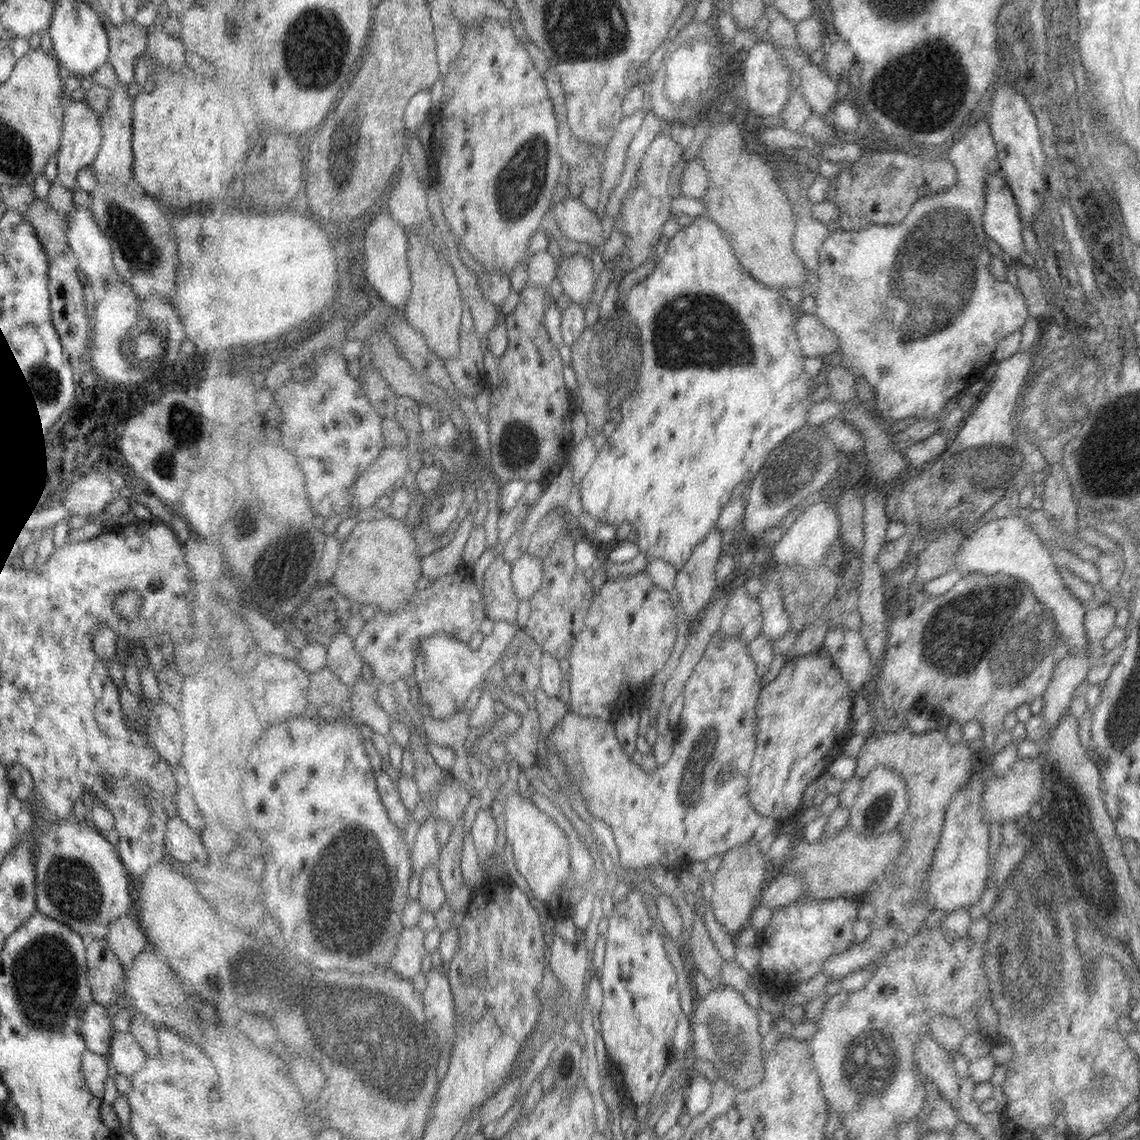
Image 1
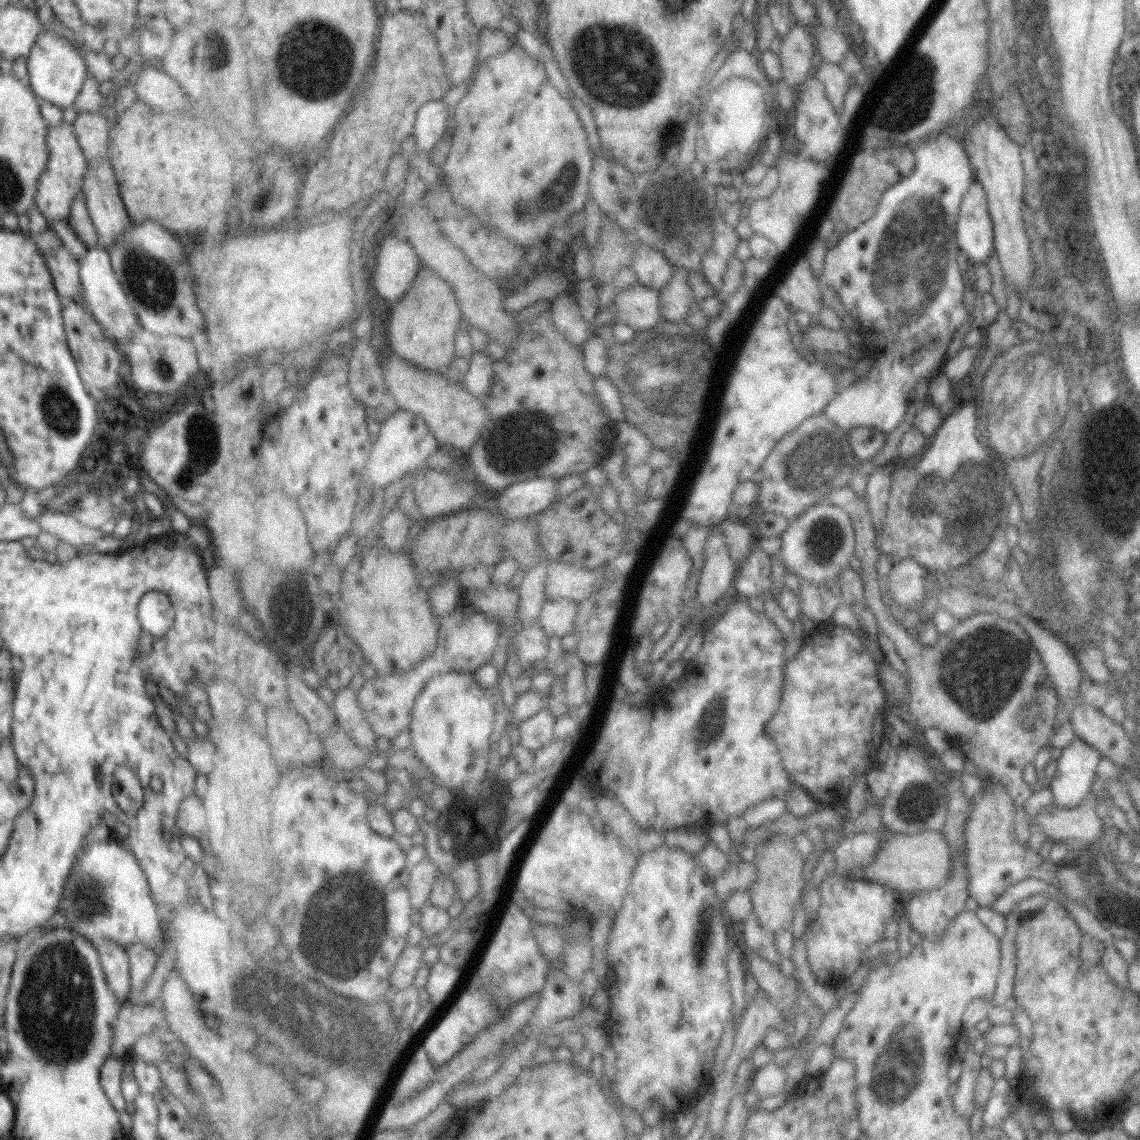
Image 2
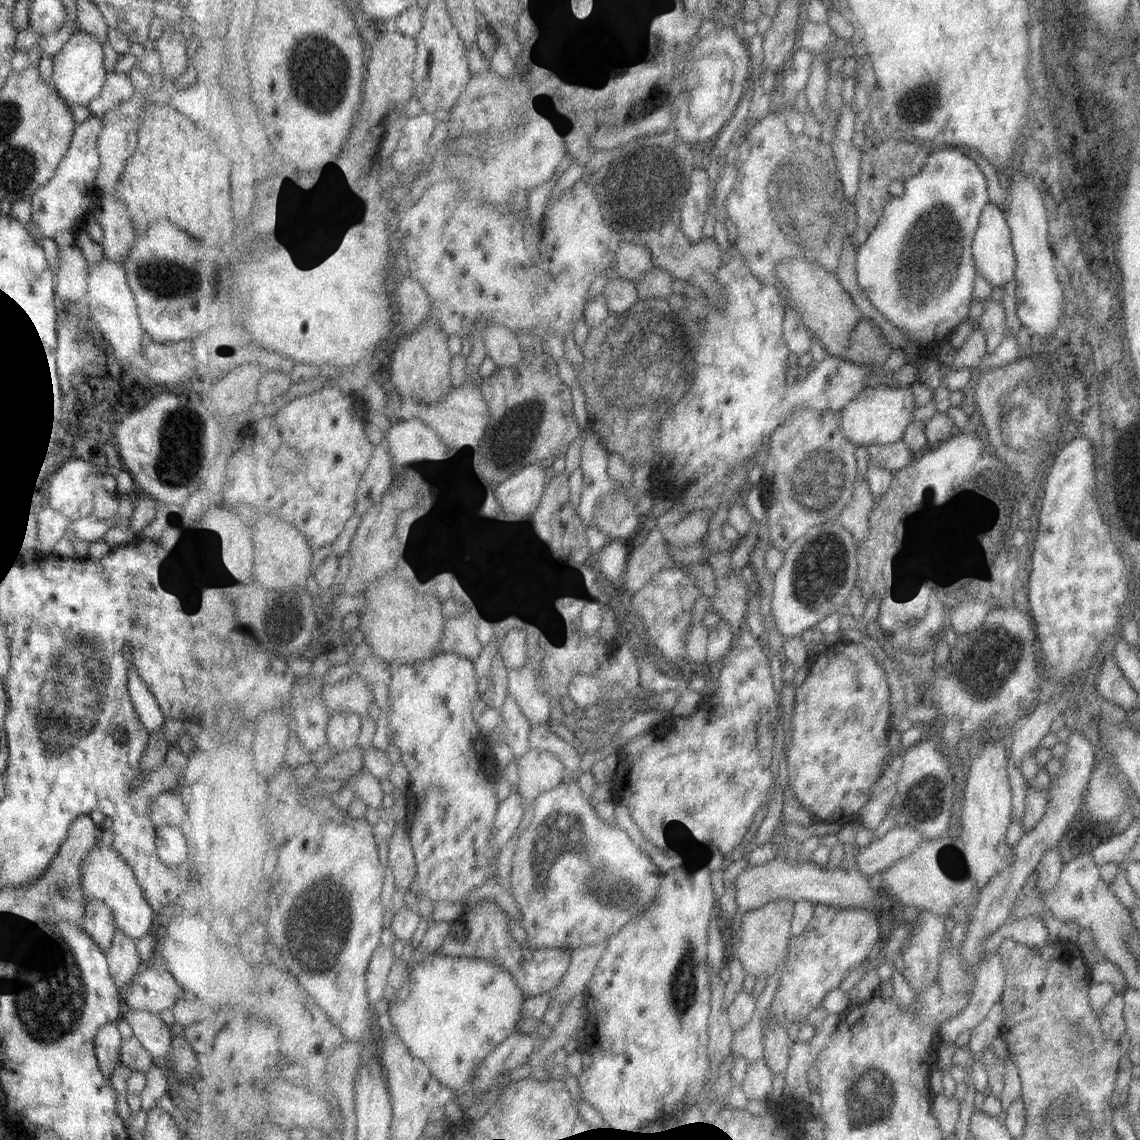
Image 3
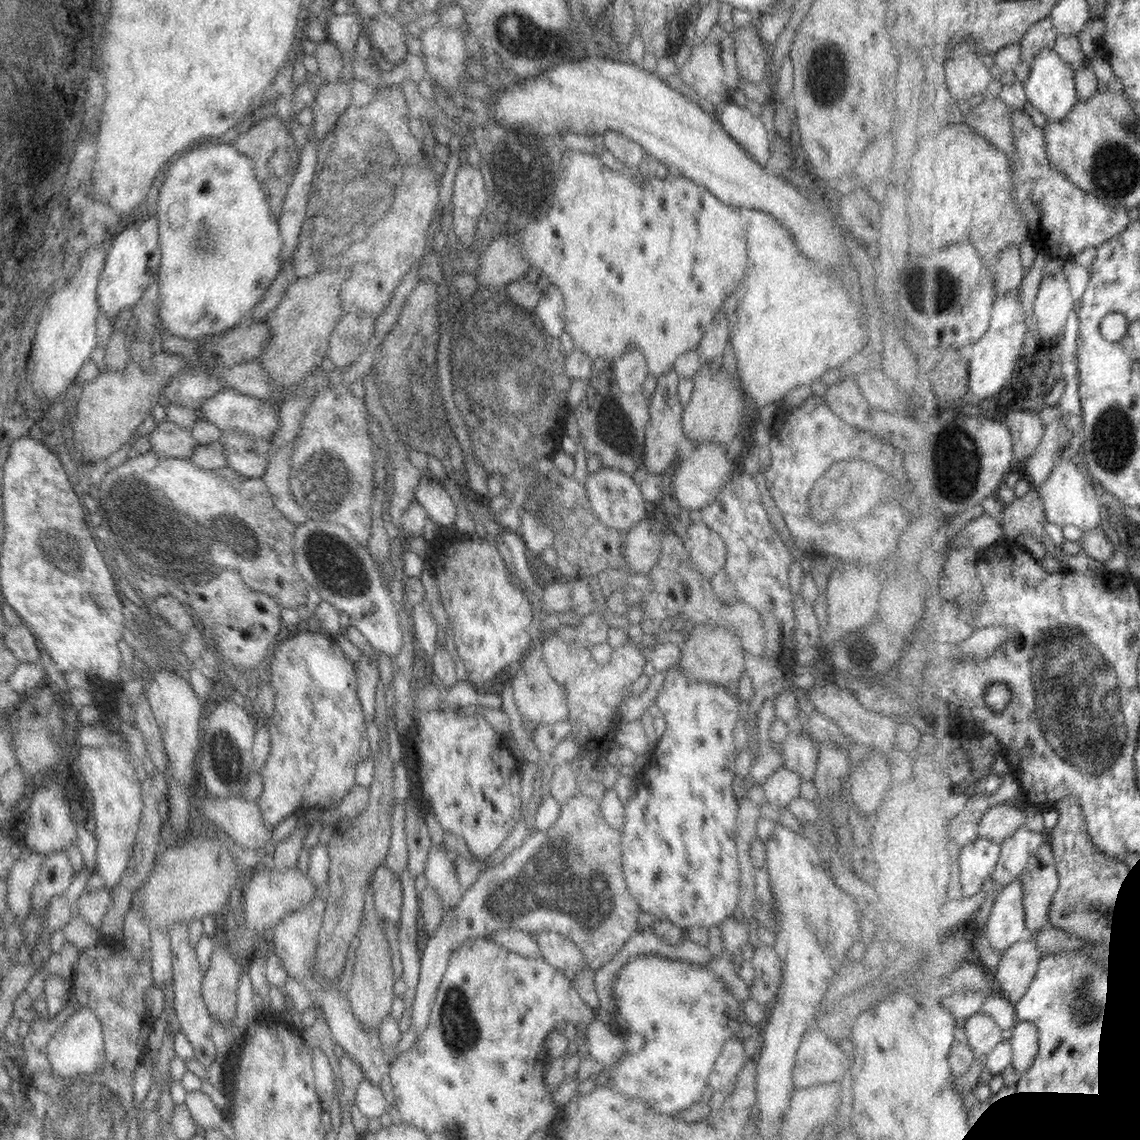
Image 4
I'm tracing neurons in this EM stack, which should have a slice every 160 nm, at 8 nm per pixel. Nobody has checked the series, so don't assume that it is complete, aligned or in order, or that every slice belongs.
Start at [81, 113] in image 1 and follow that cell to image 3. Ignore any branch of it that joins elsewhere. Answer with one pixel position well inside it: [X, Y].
[58, 207]

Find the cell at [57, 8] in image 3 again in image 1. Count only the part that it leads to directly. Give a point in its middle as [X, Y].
[26, 12]

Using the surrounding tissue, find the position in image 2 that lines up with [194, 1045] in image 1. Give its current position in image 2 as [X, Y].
[199, 1050]

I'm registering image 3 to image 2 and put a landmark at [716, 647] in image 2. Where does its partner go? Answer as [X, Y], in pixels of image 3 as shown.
[726, 680]

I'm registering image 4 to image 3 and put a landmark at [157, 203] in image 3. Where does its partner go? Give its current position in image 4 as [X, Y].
[981, 206]

